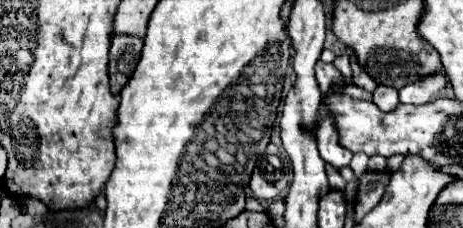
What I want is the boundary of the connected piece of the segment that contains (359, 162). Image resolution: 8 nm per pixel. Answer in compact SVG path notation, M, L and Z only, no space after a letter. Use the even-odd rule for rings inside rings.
M359 152L359 154L355 154L353 156L353 160L351 160L351 168L353 168L353 172L355 172L355 176L359 178L361 176L361 172L365 172L367 170L367 162L369 162L369 158L363 154L363 152Z

